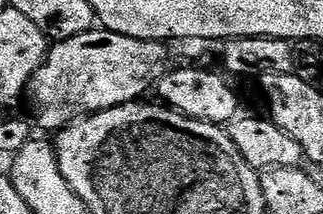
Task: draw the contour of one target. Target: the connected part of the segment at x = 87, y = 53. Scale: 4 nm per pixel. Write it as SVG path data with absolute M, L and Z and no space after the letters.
M93 28L78 36L53 41L48 47L48 53L44 55L43 64L32 73L26 87L26 94L32 97L32 106L36 109L35 121L38 126L40 121L44 130L59 132L65 126L71 126L78 118L143 99L147 95L144 93L147 90L149 93L169 69L168 48L163 42L138 40L103 28Z

